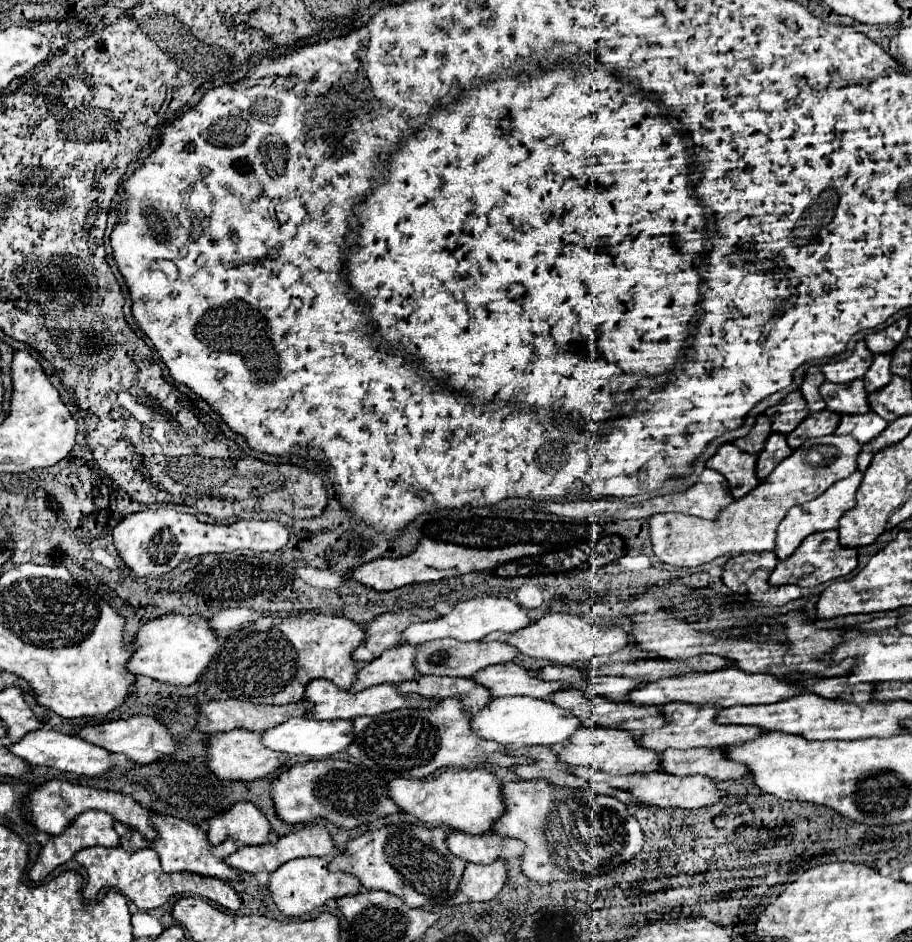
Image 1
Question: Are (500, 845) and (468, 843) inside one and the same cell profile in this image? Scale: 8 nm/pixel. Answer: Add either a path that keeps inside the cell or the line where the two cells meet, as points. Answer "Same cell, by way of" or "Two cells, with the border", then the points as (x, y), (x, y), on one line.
Same cell, by way of (484, 839)

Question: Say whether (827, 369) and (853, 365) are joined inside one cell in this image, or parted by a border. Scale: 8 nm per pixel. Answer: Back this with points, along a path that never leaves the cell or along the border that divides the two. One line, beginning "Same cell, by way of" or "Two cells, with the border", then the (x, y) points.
Same cell, by way of (840, 367)

